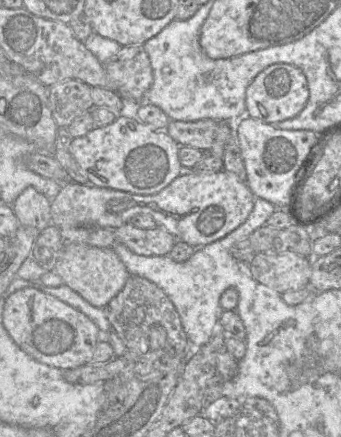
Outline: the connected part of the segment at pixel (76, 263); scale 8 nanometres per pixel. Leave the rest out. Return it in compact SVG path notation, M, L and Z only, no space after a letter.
M84 244L63 247L53 271L64 280L65 285L98 308L103 308L122 290L130 275L122 260L111 247L99 248Z

